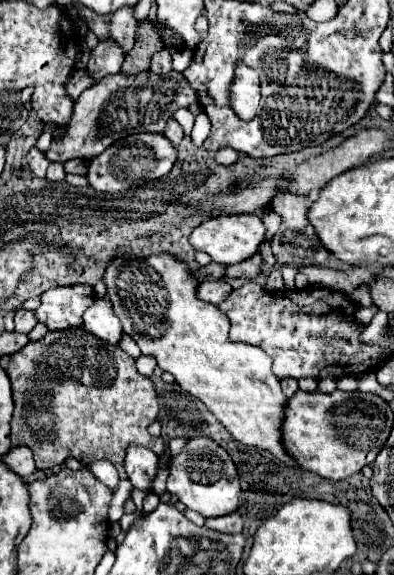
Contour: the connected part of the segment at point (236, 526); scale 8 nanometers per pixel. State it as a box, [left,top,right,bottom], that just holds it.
[206,512,242,534]

